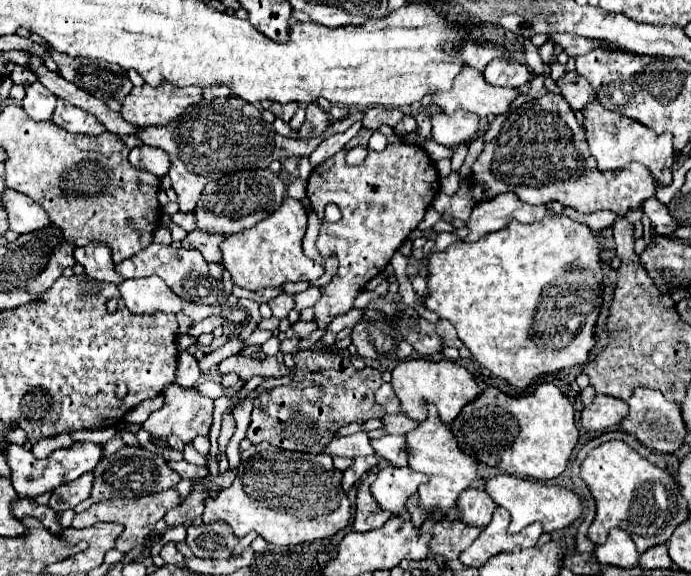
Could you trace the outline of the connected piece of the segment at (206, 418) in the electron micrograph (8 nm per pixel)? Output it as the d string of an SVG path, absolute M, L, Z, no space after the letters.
M176 383L168 385L168 389L164 389L164 405L162 409L154 411L148 421L142 423L142 429L146 429L152 437L170 437L176 435L184 445L192 443L194 437L198 435L210 435L210 425L212 425L212 411L214 411L214 401L200 395L194 387L180 387Z

